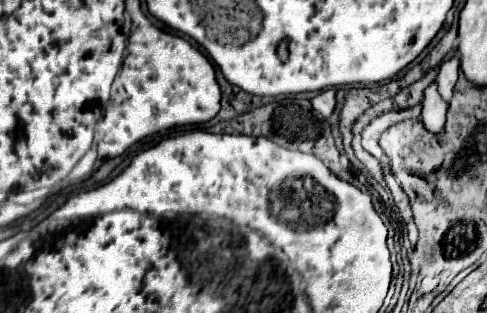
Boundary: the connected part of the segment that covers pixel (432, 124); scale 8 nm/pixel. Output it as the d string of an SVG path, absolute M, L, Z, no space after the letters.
M431 84L425 90L425 98L423 98L423 112L421 112L423 126L433 134L443 132L447 122L447 108L449 108L447 102L437 92L437 84Z

